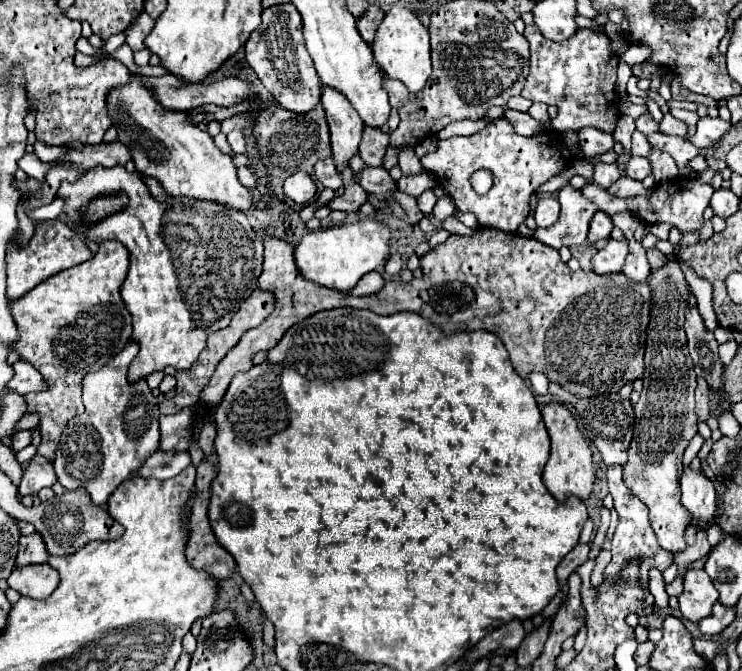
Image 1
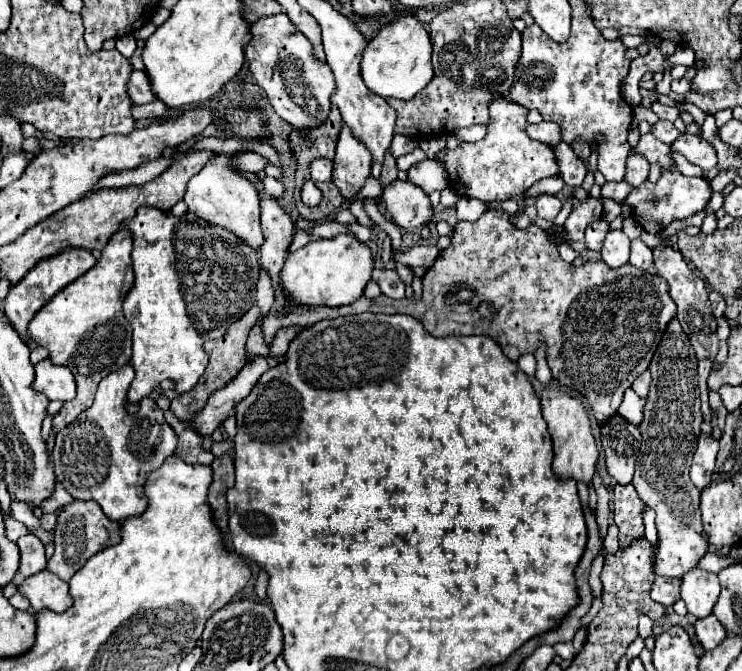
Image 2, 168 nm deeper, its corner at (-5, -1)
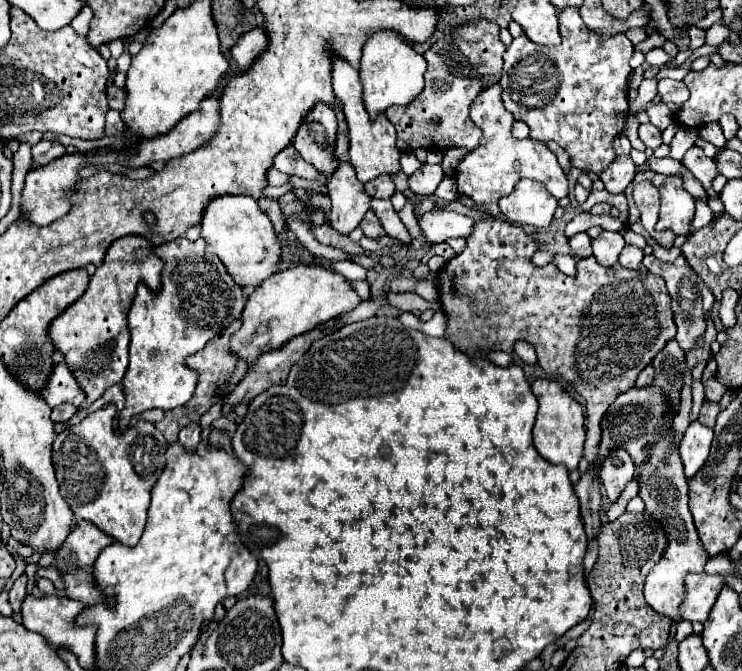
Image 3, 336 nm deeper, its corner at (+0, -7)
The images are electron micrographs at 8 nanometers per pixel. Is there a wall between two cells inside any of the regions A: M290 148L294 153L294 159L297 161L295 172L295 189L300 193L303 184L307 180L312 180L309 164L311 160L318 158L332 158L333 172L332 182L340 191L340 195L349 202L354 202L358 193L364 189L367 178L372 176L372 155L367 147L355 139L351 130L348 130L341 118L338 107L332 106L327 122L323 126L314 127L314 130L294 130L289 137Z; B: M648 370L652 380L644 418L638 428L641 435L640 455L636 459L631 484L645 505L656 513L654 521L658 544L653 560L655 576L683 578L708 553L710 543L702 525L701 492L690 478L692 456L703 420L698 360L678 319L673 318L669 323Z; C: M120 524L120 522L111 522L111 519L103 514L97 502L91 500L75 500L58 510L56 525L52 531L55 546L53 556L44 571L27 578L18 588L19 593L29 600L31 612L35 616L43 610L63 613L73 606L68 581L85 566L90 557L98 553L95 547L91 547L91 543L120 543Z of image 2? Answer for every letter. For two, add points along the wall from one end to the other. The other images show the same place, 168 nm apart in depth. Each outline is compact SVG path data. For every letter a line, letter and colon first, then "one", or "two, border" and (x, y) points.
A: two, border (343, 124), (338, 134), (333, 158)
B: one
C: two, border (46, 569), (51, 570), (67, 582)

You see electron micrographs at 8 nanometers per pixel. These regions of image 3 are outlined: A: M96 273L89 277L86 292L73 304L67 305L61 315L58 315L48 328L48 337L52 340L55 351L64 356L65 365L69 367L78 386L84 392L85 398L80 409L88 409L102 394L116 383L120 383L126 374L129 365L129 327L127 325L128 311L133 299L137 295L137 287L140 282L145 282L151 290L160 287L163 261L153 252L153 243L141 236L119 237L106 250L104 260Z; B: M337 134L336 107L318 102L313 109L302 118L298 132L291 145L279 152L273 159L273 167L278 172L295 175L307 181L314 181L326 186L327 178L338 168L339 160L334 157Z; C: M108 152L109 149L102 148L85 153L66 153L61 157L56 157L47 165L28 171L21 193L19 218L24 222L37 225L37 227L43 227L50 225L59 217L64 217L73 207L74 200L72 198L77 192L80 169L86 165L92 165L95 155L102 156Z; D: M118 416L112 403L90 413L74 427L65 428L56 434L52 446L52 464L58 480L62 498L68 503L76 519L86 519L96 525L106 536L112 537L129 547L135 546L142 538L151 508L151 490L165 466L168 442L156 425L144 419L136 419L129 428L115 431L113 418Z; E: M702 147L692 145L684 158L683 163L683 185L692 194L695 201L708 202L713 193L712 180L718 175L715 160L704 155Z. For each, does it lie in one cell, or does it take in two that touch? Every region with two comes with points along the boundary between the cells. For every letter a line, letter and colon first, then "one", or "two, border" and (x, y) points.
A: one
B: two, border (291, 143), (302, 157), (327, 177)
C: one
D: one
E: two, border (683, 169), (686, 168), (691, 173), (705, 189), (708, 196)

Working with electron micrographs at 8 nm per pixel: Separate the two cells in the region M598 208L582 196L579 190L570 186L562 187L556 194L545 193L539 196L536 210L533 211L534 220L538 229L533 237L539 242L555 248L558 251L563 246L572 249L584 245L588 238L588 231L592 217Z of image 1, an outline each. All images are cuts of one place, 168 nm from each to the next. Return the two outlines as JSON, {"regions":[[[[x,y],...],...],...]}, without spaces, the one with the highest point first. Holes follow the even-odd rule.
{"regions":[[[[570,184],[562,187],[556,197],[561,206],[558,220],[551,228],[538,227],[533,237],[556,251],[563,246],[576,249],[585,244],[590,222],[598,208]]],[[[545,193],[539,196],[533,217],[538,227],[551,228],[559,218],[561,206],[556,194]]]]}

